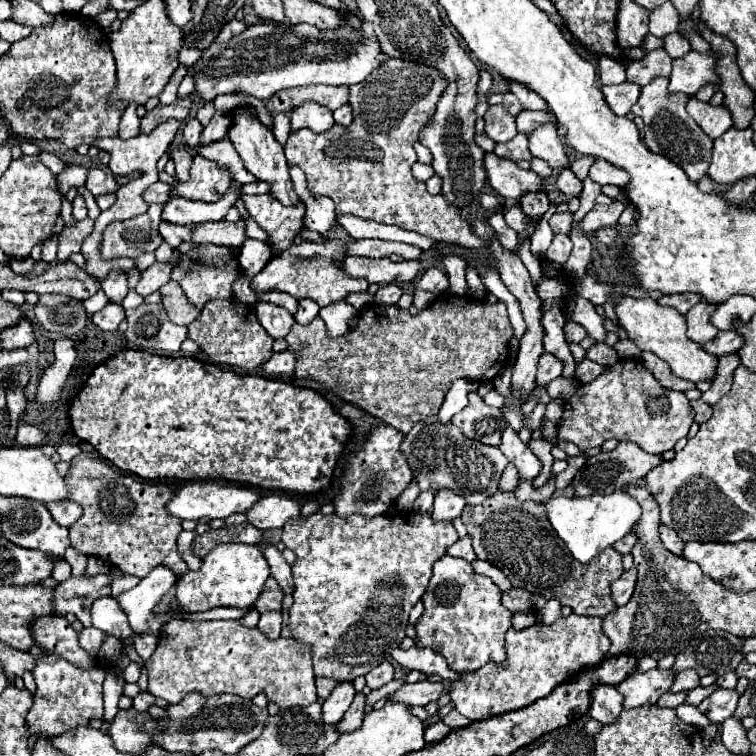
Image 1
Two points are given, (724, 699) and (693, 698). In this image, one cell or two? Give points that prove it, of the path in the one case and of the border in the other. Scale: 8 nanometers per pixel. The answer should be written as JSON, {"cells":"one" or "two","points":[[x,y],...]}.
{"cells":"two","points":[[698,707],[698,704],[704,698],[713,694],[717,687]]}

